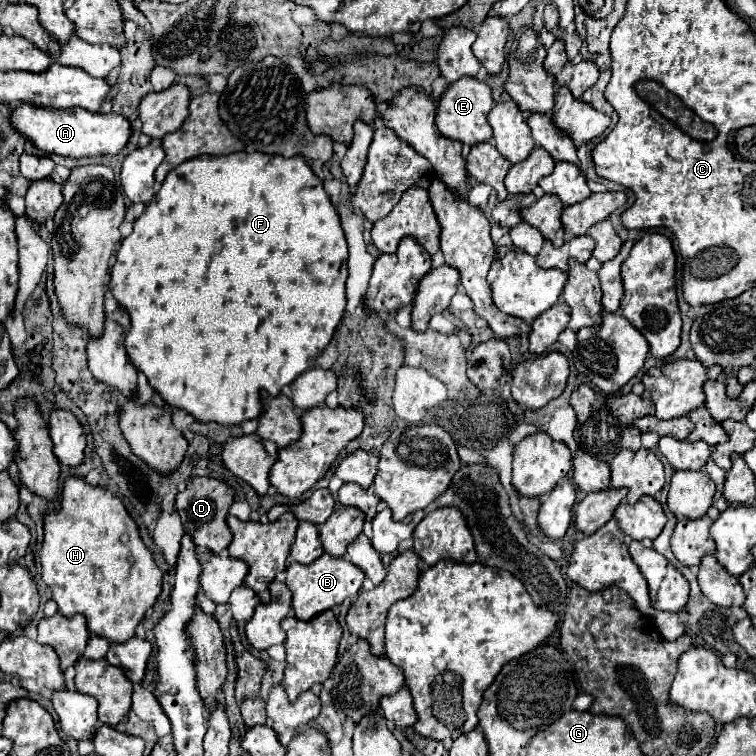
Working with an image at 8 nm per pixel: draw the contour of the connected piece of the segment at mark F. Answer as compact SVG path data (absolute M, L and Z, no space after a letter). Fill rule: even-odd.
M234 152L228 156L192 158L190 162L176 166L166 176L158 196L134 222L132 234L122 240L122 248L116 254L116 262L110 272L110 292L118 306L130 314L132 322L132 328L124 340L130 364L148 378L148 384L162 396L166 404L184 410L202 424L218 422L224 426L234 426L242 424L244 420L256 420L258 414L262 414L260 390L266 390L270 396L278 396L286 384L294 382L294 378L298 378L304 370L312 368L316 358L330 344L346 308L346 262L348 244L340 226L340 216L330 204L330 198L322 188L322 180L314 176L302 156L284 158L262 152Z

